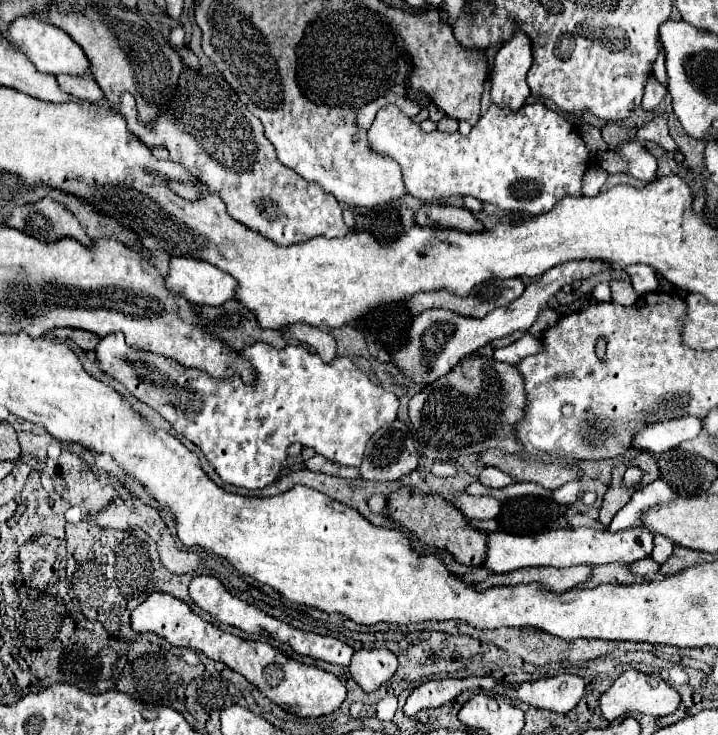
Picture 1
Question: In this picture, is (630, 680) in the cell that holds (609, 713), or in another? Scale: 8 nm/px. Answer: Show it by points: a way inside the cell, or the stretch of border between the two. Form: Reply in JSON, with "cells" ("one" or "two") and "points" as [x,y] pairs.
{"cells":"one","points":[[625,698]]}

